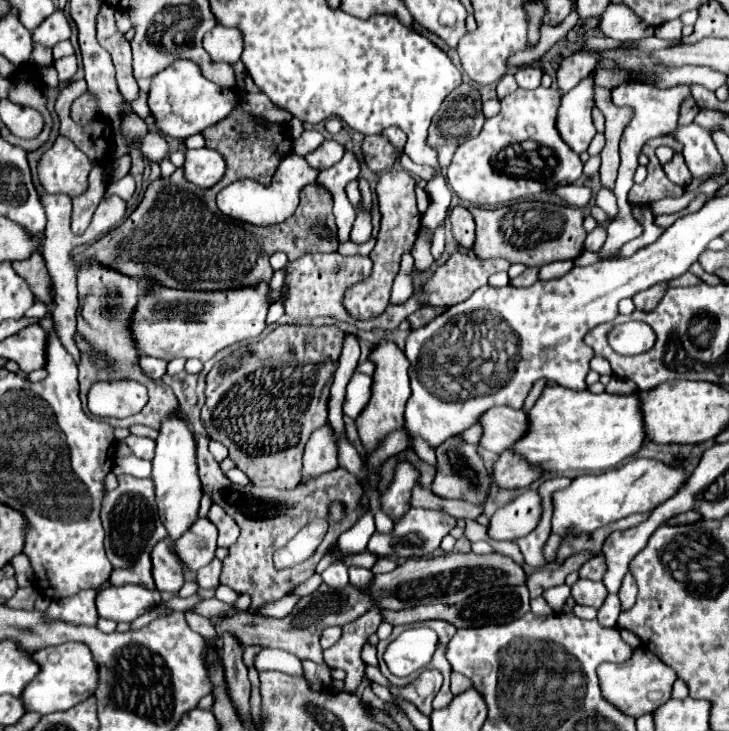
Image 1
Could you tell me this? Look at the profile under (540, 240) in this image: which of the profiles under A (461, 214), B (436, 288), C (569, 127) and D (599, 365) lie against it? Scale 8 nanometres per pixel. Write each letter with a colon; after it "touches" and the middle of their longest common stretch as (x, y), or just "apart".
A: touches (474, 227)
B: touches (494, 258)
C: apart
D: apart

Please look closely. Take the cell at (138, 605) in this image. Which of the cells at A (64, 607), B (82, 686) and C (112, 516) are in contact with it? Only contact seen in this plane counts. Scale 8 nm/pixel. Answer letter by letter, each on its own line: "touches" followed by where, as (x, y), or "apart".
A: touches (96, 606)
B: apart
C: touches (135, 583)

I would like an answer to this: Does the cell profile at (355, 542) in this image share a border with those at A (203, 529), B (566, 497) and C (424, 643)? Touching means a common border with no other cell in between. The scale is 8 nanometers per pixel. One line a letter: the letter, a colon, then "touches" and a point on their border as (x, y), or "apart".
A: apart
B: apart
C: apart

